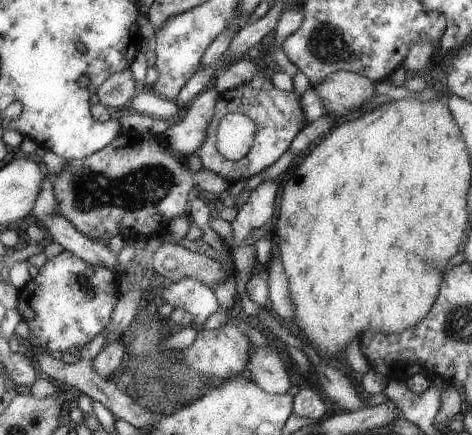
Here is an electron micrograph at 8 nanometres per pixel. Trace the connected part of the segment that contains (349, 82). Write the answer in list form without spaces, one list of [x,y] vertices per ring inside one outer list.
[[[349,71],[332,74],[326,82],[316,86],[316,92],[324,100],[328,114],[340,118],[363,109],[364,104],[377,95],[372,80]]]

